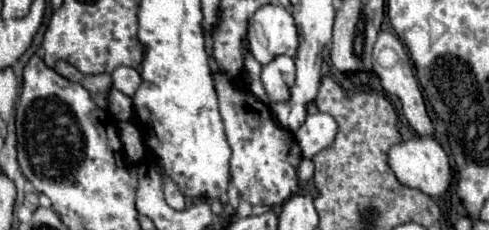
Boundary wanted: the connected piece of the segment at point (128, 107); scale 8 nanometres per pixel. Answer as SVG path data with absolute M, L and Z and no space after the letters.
M113 88L109 92L109 112L117 120L131 120L131 116L133 116L133 102L131 102L131 98Z

